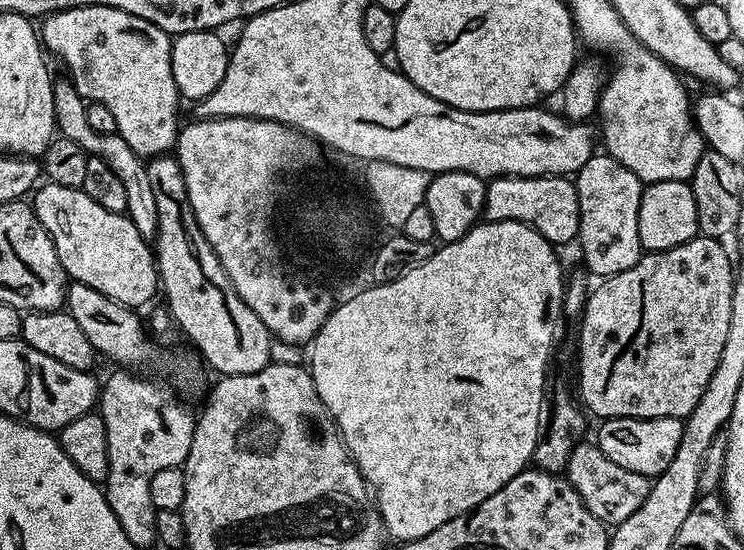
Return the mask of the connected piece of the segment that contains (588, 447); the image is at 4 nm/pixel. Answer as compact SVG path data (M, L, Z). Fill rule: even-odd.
M581 442L573 450L568 459L566 478L574 490L578 490L582 502L586 502L586 510L590 510L590 514L594 514L594 518L598 518L605 526L626 522L626 518L630 518L630 514L634 514L634 510L646 502L653 485L649 477L634 474L634 470L626 470L610 462L610 458L606 458L606 454L602 454L594 442Z

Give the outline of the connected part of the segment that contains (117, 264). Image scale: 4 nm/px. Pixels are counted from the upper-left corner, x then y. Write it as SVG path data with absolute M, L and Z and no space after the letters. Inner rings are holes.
M51 182L41 183L35 189L30 203L38 222L42 222L54 242L54 250L58 250L58 262L62 262L64 275L69 281L90 286L98 290L98 294L106 294L106 298L125 304L133 310L140 310L143 304L151 302L155 292L157 295L158 273L153 249L149 241L144 240L142 234L138 234L138 229L134 227L134 222L130 222L127 214L111 212L98 206L98 202L86 195L83 188L58 186Z

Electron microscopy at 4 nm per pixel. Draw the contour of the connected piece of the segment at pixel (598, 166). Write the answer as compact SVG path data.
M594 154L588 159L586 166L582 166L582 170L576 173L574 183L578 190L580 211L578 245L580 244L580 252L584 255L583 267L593 277L596 275L596 278L607 278L614 274L622 274L622 270L630 270L630 266L637 264L642 255L638 238L638 210L646 187L644 181L638 179L630 170L626 170L626 166L622 166L622 162L618 162L613 156Z

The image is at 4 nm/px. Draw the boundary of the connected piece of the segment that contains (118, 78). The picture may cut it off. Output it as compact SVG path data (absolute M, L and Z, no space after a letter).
M86 6L43 17L42 44L51 55L53 52L64 59L68 67L67 79L71 80L85 102L107 106L113 112L117 133L127 142L130 150L134 150L134 154L151 158L173 151L178 135L176 107L182 104L182 97L172 73L172 40L168 33L134 14L126 14L126 10Z

